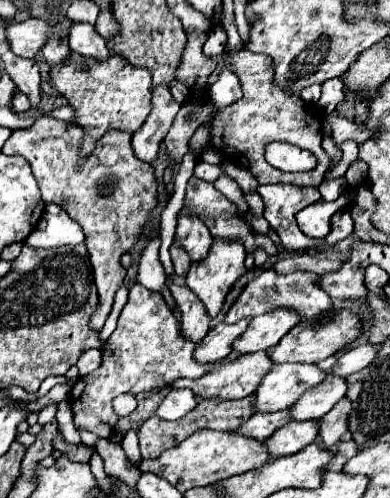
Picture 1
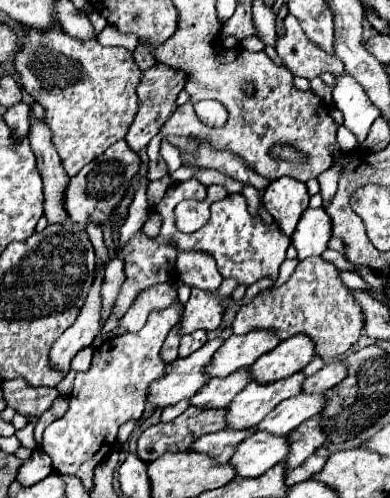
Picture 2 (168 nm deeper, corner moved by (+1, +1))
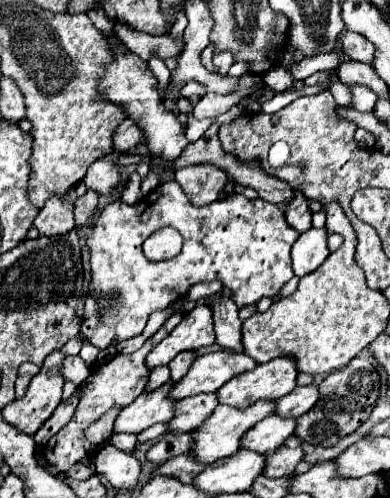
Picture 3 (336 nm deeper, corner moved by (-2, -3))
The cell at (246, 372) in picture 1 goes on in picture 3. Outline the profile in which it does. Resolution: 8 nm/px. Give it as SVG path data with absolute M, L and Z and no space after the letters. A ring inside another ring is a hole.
M202 393L202 395L186 397L178 401L176 415L172 417L168 429L178 433L194 431L212 415L216 405L218 405L218 393Z

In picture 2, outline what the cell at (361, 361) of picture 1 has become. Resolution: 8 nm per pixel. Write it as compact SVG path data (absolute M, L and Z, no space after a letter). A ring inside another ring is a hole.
M341 361L325 365L321 371L317 371L315 375L303 381L303 393L325 393L327 389L341 383L345 375L347 375L347 367Z

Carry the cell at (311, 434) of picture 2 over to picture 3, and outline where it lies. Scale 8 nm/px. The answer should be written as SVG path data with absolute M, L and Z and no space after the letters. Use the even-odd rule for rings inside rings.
M292 435L290 439L286 439L286 443L282 447L278 447L278 451L270 453L266 459L266 469L264 475L270 479L278 479L278 477L288 477L294 473L294 467L304 459L304 449L302 449L302 439L298 439L296 435Z

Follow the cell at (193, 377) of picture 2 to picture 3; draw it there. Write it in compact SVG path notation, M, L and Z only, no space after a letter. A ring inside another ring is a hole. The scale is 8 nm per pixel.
M168 381L160 385L154 391L142 393L132 405L120 411L116 423L114 423L114 433L140 433L154 423L166 423L172 419L174 409L178 401L170 397L170 391L176 383Z

